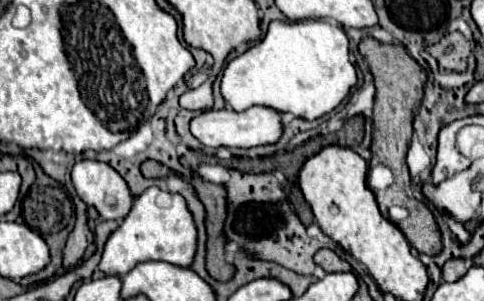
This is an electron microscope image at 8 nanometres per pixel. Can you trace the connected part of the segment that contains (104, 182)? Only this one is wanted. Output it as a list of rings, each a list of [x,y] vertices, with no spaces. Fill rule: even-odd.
[[[79,161],[71,177],[79,199],[95,207],[103,219],[123,219],[129,213],[133,205],[131,191],[111,165],[101,161]],[[109,197],[115,201],[113,205],[107,203]]]

